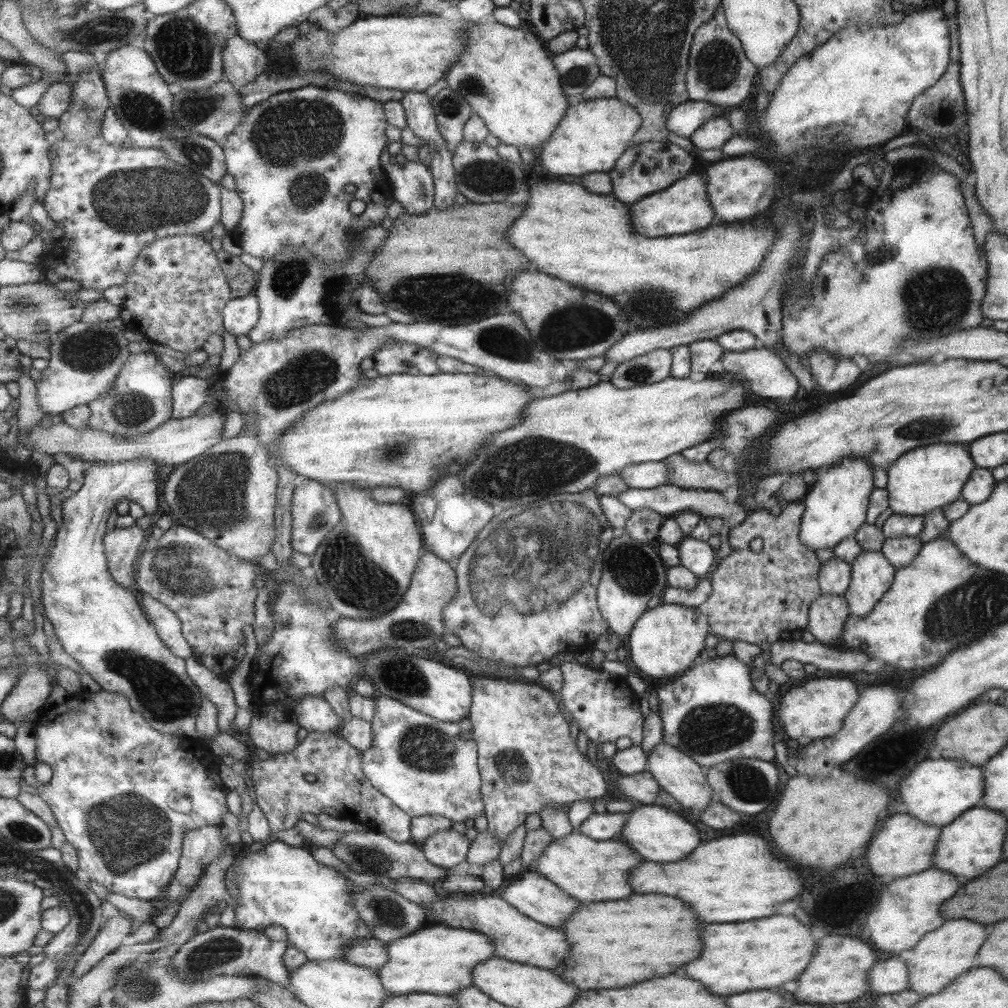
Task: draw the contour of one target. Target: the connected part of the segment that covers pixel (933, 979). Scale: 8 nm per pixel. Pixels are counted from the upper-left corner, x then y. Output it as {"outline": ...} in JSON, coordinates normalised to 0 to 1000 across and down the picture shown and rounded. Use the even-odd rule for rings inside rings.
{"outline":[[[954,911],[946,915],[937,915],[931,925],[920,925],[909,938],[905,939],[907,949],[898,954],[901,960],[902,974],[901,981],[915,988],[926,987],[937,982],[944,972],[961,961],[964,961],[968,954],[968,948],[974,936],[978,934],[980,921],[974,917],[968,917],[966,913]]]}

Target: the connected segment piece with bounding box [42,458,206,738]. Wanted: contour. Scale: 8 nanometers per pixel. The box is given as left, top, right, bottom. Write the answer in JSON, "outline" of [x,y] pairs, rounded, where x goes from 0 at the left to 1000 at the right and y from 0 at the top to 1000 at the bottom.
{"outline":[[[135,454],[135,456],[125,456],[125,458],[89,458],[91,459],[91,464],[87,464],[84,473],[84,482],[75,489],[73,492],[69,493],[62,501],[63,507],[63,519],[59,522],[58,531],[55,538],[55,543],[49,554],[47,562],[45,563],[42,573],[43,573],[43,595],[45,600],[45,609],[48,614],[55,621],[56,630],[58,631],[63,642],[69,651],[75,654],[79,659],[81,659],[84,666],[86,666],[100,681],[101,683],[113,687],[121,688],[125,689],[129,695],[131,695],[131,700],[135,704],[143,707],[145,713],[157,723],[157,725],[162,727],[167,727],[180,731],[189,731],[196,732],[196,718],[198,714],[198,707],[200,704],[200,699],[202,699],[202,693],[204,693],[203,687],[199,684],[199,681],[188,671],[186,655],[183,652],[175,650],[171,643],[165,639],[162,631],[157,627],[155,621],[149,616],[149,613],[144,607],[142,597],[139,597],[139,593],[130,587],[127,582],[120,580],[115,572],[111,569],[109,554],[106,552],[106,538],[104,535],[107,530],[107,515],[111,512],[113,505],[117,504],[117,500],[123,495],[128,495],[138,499],[147,511],[154,511],[157,508],[157,502],[159,502],[159,480],[157,480],[157,459],[155,456],[149,456],[149,454]]]}

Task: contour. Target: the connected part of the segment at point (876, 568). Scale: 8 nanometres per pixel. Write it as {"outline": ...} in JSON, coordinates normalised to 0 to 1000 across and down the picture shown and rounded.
{"outline":[[[857,546],[844,561],[843,581],[837,592],[843,602],[843,611],[856,613],[885,581],[890,563],[874,547]]]}

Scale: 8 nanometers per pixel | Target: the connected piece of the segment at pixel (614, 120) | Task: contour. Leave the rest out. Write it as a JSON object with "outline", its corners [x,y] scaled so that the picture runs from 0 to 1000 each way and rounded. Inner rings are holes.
{"outline":[[[607,97],[573,98],[565,106],[560,123],[552,129],[552,135],[541,144],[537,153],[540,165],[546,173],[556,175],[579,175],[586,171],[604,172],[618,151],[629,143],[631,131],[638,125],[638,115],[625,102]]]}

